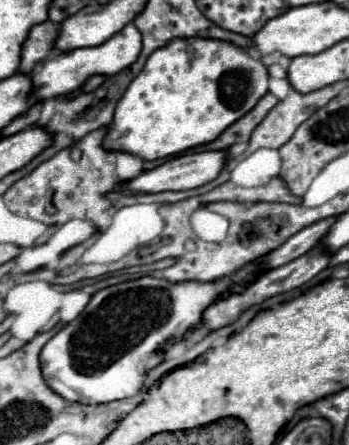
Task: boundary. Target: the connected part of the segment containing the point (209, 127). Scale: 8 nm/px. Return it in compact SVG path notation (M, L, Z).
M204 37L174 39L170 45L156 49L148 57L138 77L128 85L114 113L114 127L108 131L104 147L112 151L128 151L146 161L184 153L190 147L214 141L226 127L244 117L266 93L268 69L264 67L262 59L250 57L244 49L228 41L214 41Z

